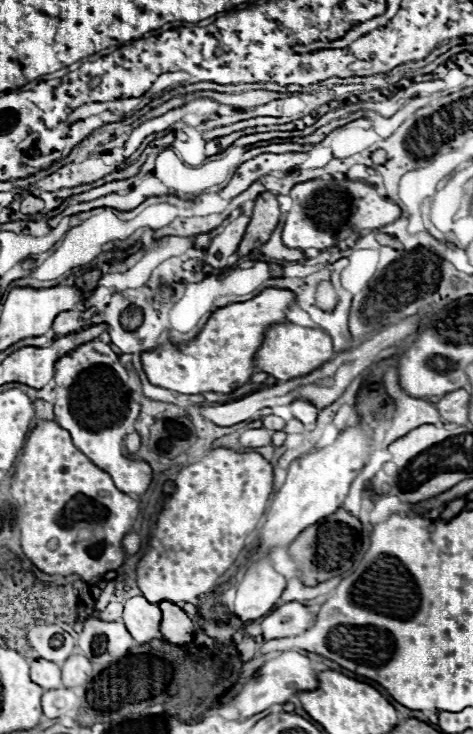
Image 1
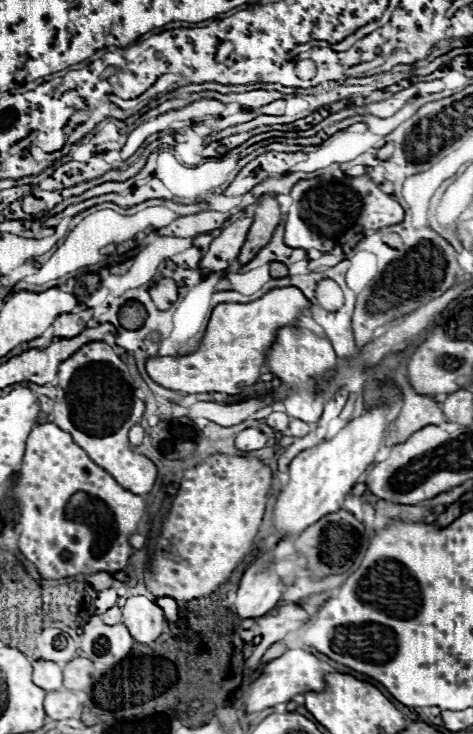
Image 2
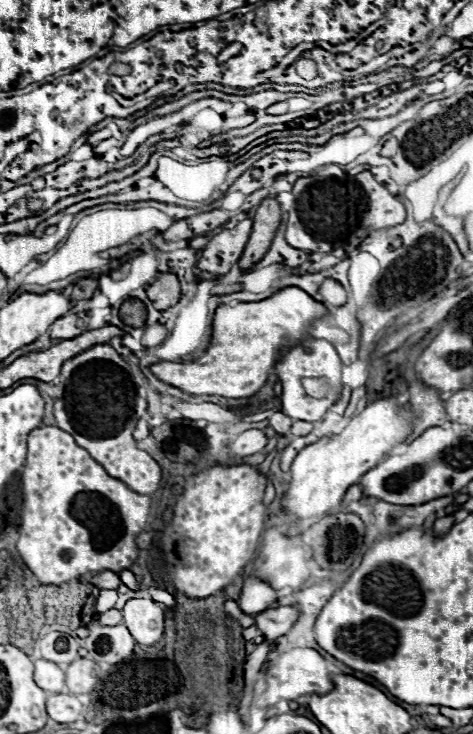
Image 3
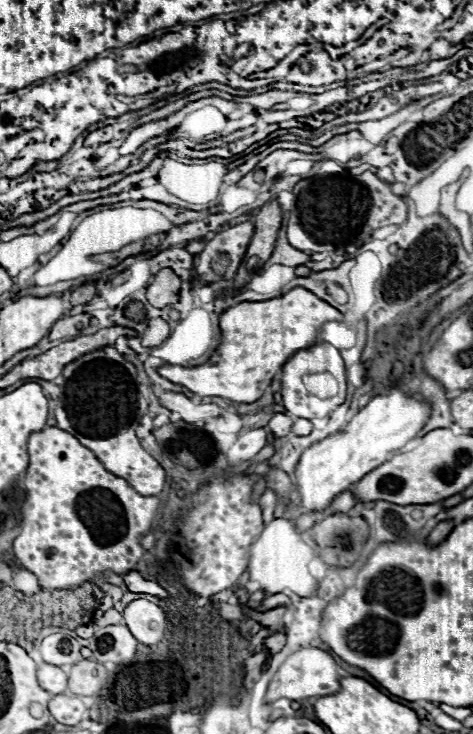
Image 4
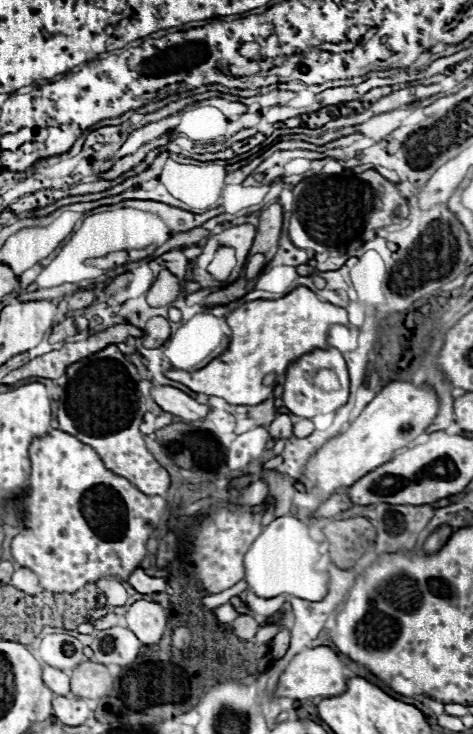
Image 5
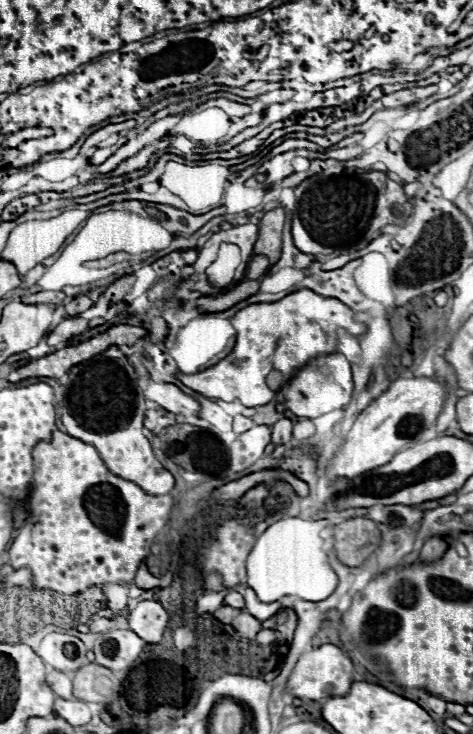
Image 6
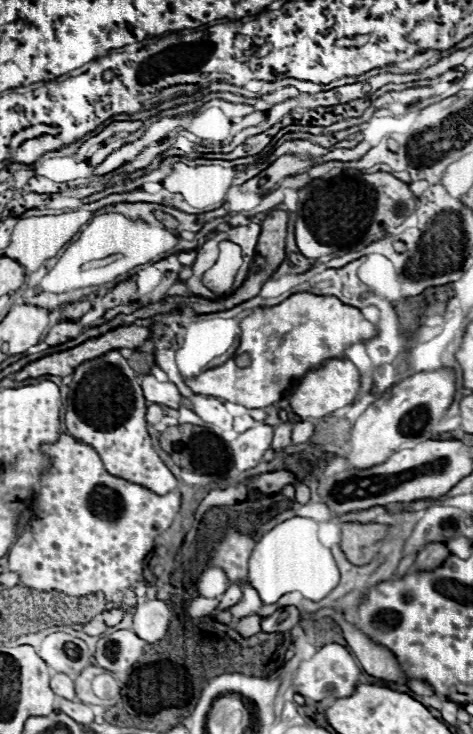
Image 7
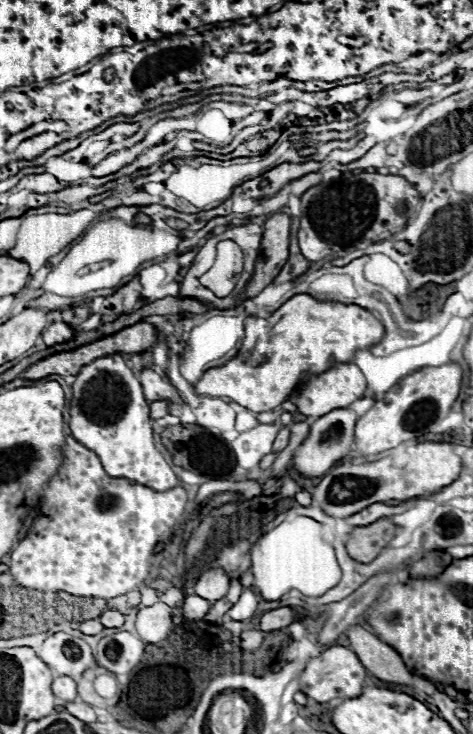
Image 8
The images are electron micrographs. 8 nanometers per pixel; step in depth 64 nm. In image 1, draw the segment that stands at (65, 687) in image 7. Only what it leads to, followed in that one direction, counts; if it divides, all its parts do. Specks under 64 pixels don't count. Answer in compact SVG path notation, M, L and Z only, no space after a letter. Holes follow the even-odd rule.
M32 660L30 662L30 680L42 686L44 690L60 688L60 668L48 660Z

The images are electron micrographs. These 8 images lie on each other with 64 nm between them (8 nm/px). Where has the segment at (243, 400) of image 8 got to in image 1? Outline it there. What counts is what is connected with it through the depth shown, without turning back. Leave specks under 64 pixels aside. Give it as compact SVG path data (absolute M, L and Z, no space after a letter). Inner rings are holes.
M266 288L258 296L248 302L228 304L218 308L196 340L188 344L172 344L166 342L156 346L152 352L142 352L142 368L150 380L150 384L174 390L180 394L204 394L204 392L220 392L228 394L250 380L256 372L254 354L264 340L264 330L270 324L286 322L286 310L294 304L294 296L288 290Z

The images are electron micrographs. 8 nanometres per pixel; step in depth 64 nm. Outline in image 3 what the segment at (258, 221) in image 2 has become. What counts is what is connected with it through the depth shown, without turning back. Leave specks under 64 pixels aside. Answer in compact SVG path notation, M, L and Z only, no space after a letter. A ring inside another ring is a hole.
M264 198L256 210L250 240L238 262L242 270L248 270L254 262L258 262L266 254L278 226L280 226L280 204L274 198Z

